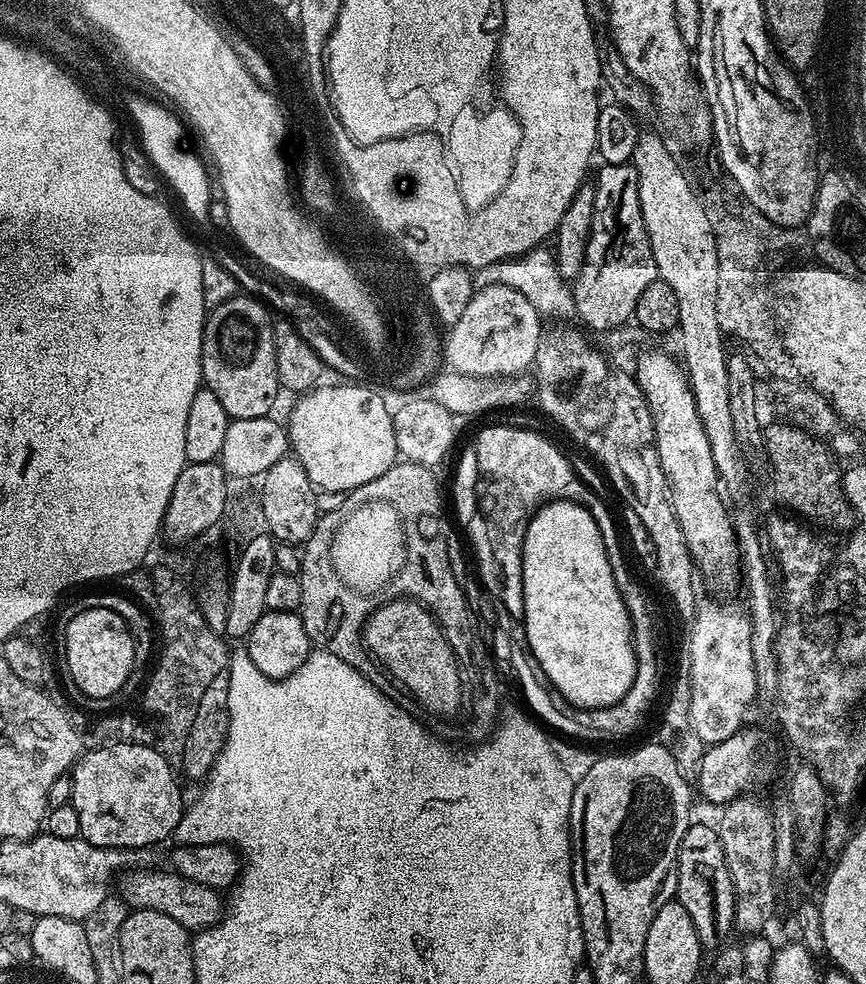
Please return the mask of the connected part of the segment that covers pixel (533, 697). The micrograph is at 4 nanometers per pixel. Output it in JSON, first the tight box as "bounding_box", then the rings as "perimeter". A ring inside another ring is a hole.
{"bounding_box":[526,656,662,744],"perimeter":[[[660,656],[655,660],[636,660],[636,673],[634,674],[634,682],[630,686],[630,690],[621,700],[605,708],[575,708],[568,701],[563,700],[561,696],[557,696],[549,691],[544,684],[539,688],[533,688],[526,695],[526,704],[529,704],[537,712],[535,715],[549,729],[557,728],[564,735],[561,737],[571,738],[576,742],[597,740],[600,744],[608,744],[611,740],[624,740],[627,736],[634,735],[643,726],[644,719],[647,718],[648,711],[651,710],[652,703],[656,700],[656,691],[660,688],[661,668],[662,660]]]}

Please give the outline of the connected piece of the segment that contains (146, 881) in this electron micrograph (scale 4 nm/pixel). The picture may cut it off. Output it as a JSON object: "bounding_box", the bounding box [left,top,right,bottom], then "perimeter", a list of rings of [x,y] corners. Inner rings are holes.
{"bounding_box":[118,870,226,930],"perimeter":[[[136,870],[125,871],[118,880],[118,895],[127,902],[129,909],[158,910],[158,914],[166,914],[166,918],[174,918],[174,922],[178,922],[189,930],[214,926],[226,911],[225,897],[215,888],[202,886],[198,882],[190,882],[190,878],[182,878],[177,872],[171,870],[165,870],[165,872],[132,871]]]}

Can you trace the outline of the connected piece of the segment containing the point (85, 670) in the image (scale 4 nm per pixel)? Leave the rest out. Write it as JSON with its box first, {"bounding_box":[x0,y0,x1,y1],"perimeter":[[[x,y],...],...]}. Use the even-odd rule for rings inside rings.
{"bounding_box":[64,607,136,700],"perimeter":[[[81,607],[79,611],[64,628],[64,660],[68,663],[68,676],[82,695],[89,696],[92,700],[108,700],[134,675],[136,641],[126,622],[118,614],[114,614],[114,610]]]}

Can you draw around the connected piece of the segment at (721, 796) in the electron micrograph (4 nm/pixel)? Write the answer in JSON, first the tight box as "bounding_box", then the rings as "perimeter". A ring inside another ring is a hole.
{"bounding_box":[695,726,772,804],"perimeter":[[[745,726],[726,742],[711,745],[701,760],[700,773],[695,783],[700,784],[700,792],[712,804],[729,804],[735,796],[743,796],[755,784],[764,784],[772,776],[772,736],[764,728]]]}

